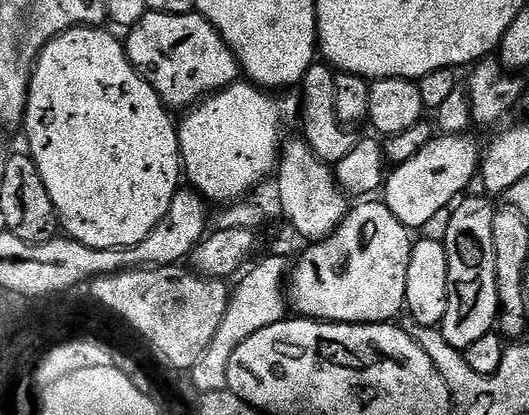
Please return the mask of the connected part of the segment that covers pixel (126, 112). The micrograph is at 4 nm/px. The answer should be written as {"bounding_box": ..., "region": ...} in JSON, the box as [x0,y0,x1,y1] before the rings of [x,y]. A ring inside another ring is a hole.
{"bounding_box":[26,27,183,249],"region":[[[79,27],[62,33],[46,42],[42,52],[36,58],[30,75],[30,94],[26,104],[26,141],[30,144],[29,156],[33,157],[36,167],[40,171],[40,179],[44,179],[44,187],[48,187],[48,195],[58,212],[61,228],[73,240],[84,243],[93,249],[131,249],[133,245],[141,243],[147,235],[164,219],[172,199],[178,194],[180,178],[183,176],[182,152],[178,142],[178,127],[171,110],[158,98],[157,91],[138,74],[134,64],[126,55],[125,44],[117,41],[110,33],[105,33],[102,27]]]}

